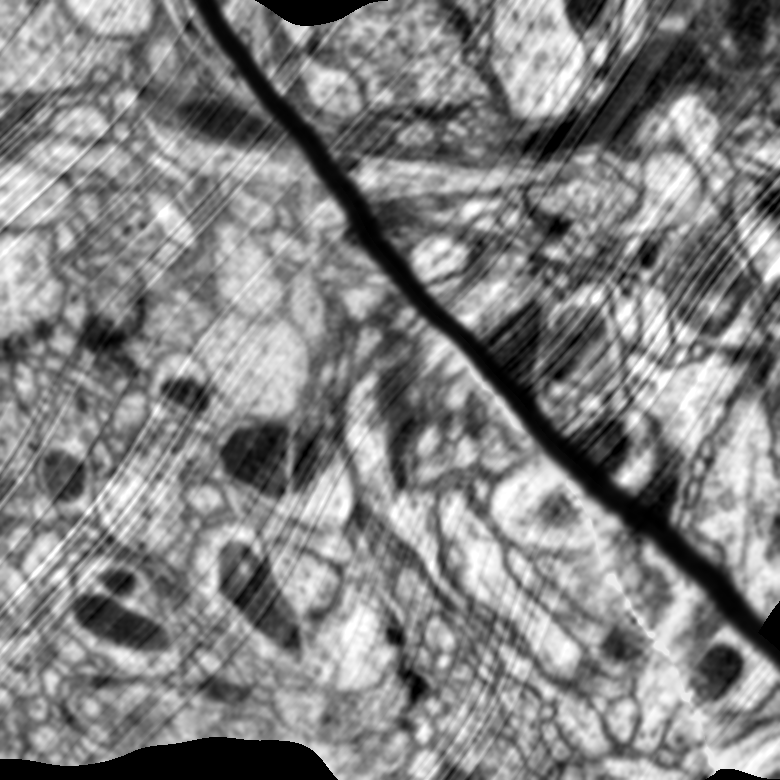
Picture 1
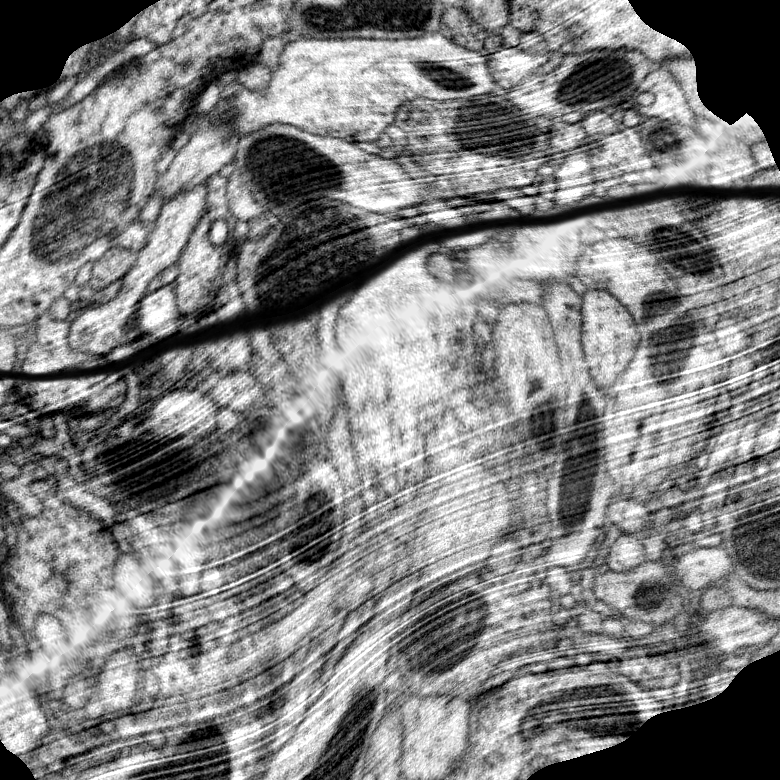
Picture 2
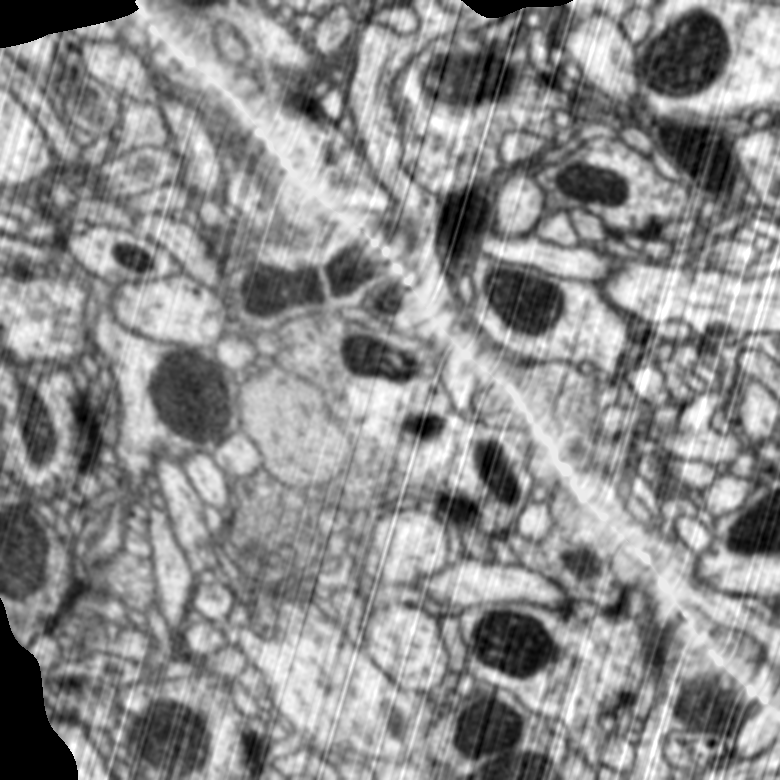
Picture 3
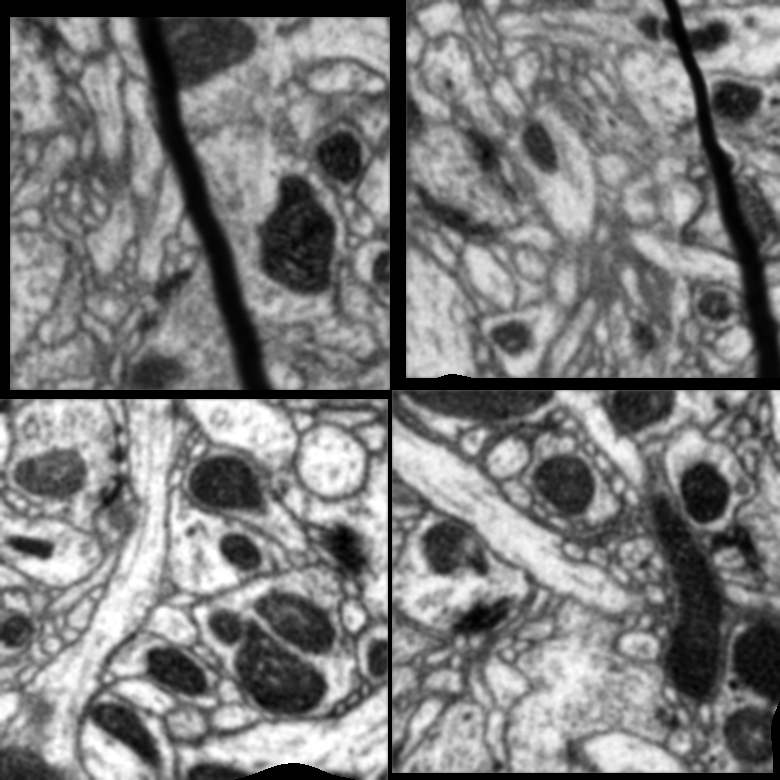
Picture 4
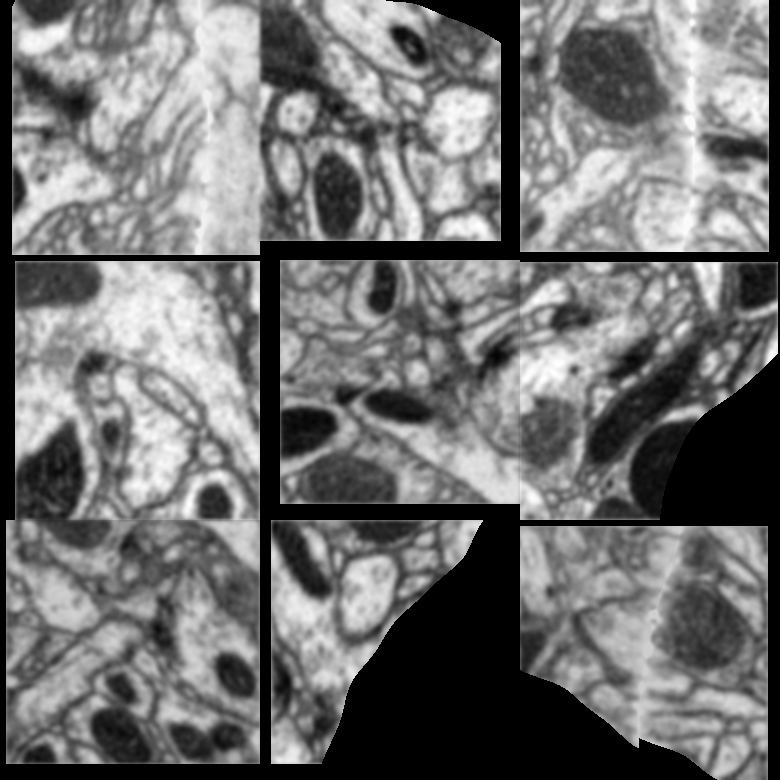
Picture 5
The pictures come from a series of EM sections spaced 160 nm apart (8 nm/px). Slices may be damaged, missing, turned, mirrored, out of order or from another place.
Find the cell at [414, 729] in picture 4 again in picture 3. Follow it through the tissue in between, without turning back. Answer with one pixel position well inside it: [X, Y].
[535, 523]

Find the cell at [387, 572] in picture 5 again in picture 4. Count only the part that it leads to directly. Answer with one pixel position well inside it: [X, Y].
[333, 460]

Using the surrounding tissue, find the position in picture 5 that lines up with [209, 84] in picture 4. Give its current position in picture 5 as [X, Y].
[39, 320]

